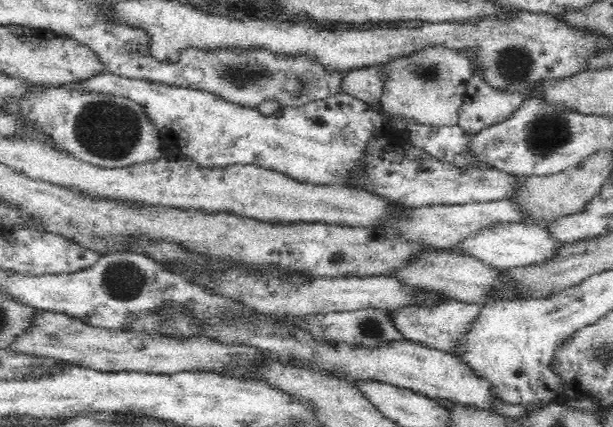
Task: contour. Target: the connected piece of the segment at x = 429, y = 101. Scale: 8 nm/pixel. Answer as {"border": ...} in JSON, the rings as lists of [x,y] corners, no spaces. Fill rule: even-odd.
{"border":[[[429,45],[409,55],[391,57],[387,63],[379,65],[379,70],[384,77],[380,105],[385,115],[396,120],[439,127],[458,124],[467,83],[480,73],[482,67],[476,59],[476,47],[451,49],[446,45]]]}

